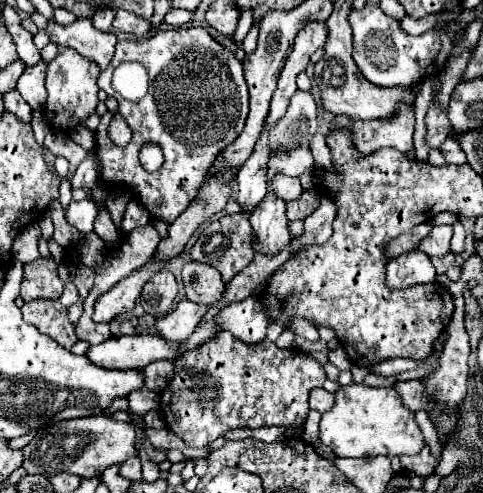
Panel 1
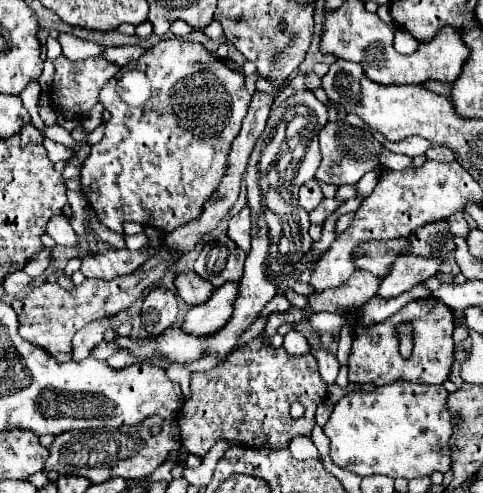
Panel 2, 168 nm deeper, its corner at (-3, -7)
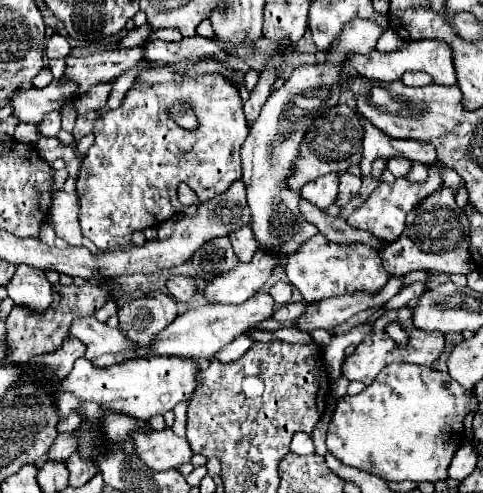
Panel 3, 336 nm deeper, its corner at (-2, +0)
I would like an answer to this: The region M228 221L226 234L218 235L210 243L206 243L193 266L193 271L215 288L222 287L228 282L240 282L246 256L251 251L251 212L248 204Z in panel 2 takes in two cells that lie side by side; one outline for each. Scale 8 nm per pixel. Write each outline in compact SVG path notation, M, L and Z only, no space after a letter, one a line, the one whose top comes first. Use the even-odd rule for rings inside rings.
M248 204L228 221L225 235L228 235L236 247L239 247L248 256L249 251L251 251L251 212Z
M218 235L204 245L195 260L193 271L218 288L224 283L240 282L245 260L246 254L236 247L228 235Z

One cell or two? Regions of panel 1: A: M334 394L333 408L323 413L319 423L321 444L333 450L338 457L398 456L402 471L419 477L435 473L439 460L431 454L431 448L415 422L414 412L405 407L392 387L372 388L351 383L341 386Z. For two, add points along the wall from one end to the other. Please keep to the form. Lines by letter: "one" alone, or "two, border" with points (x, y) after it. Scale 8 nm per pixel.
A: two, border (425, 442), (416, 454), (401, 454), (398, 457)

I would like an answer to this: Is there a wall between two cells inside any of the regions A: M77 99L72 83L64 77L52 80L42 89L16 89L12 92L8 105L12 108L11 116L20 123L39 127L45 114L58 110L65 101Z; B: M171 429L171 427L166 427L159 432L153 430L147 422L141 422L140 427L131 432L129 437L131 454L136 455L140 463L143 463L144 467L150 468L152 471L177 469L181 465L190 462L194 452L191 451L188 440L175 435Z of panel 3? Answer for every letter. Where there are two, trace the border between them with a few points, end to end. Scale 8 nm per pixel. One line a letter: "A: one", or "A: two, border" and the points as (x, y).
A: one
B: one

